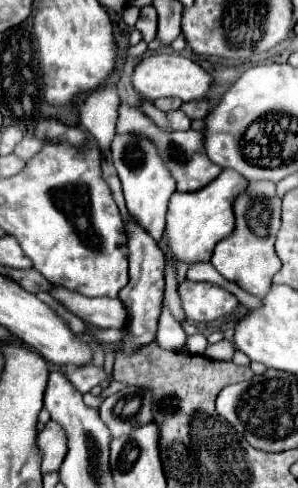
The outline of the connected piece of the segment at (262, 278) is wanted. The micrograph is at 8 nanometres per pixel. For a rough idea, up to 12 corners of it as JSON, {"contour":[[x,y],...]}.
{"contour":[[247,182],[215,246],[223,278],[263,298],[281,268],[275,182]]}

